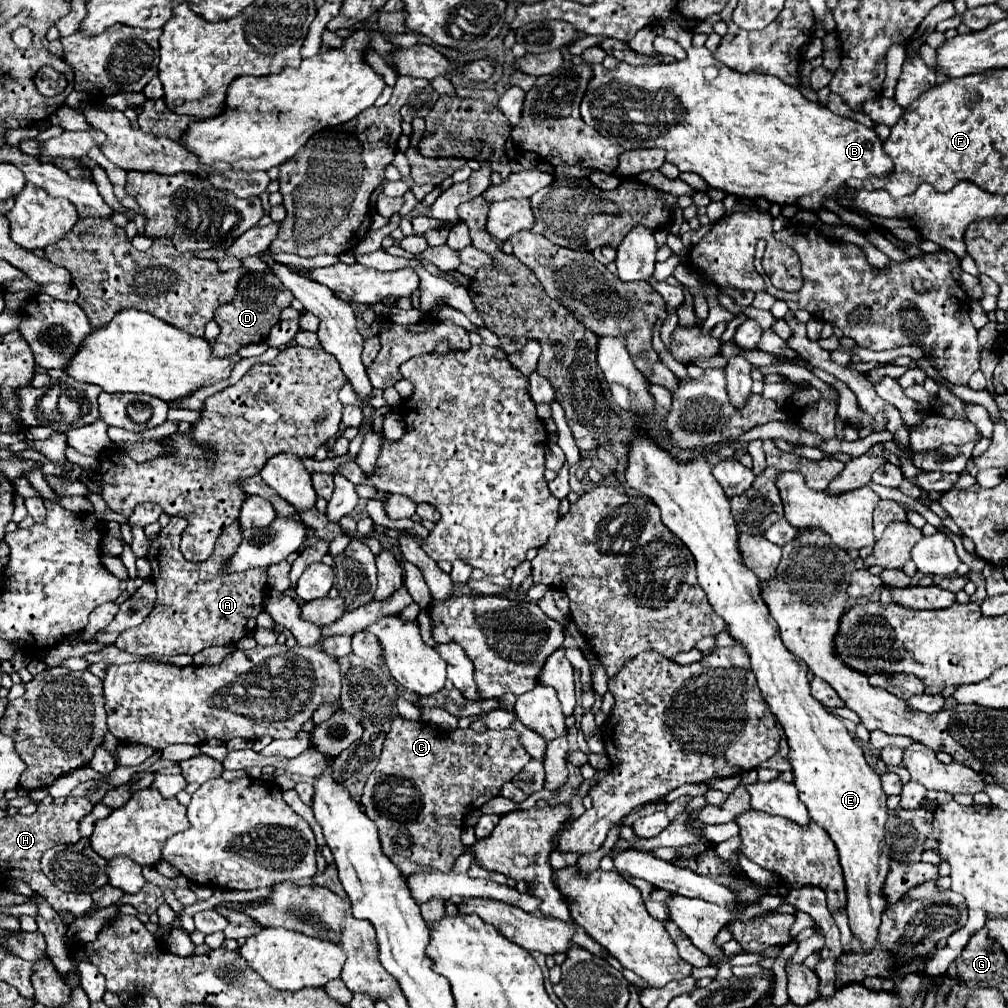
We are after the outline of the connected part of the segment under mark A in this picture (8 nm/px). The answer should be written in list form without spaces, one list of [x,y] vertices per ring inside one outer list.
[[[172,517],[160,535],[150,543],[148,561],[152,565],[152,581],[156,583],[158,599],[152,613],[142,625],[126,629],[118,635],[116,647],[132,655],[194,655],[208,647],[222,647],[240,641],[246,631],[256,627],[256,615],[262,611],[262,597],[266,595],[266,569],[252,569],[236,575],[220,575],[224,559],[240,545],[240,527],[230,525],[216,541],[214,553],[208,561],[188,563],[180,553],[180,535],[188,522]]]

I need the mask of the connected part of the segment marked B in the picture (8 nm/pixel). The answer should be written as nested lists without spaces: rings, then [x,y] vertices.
[[[692,49],[688,51],[688,57],[684,61],[676,61],[676,63],[668,63],[668,65],[654,65],[654,67],[632,67],[628,63],[620,63],[618,69],[608,71],[602,65],[592,65],[594,69],[594,77],[592,83],[588,85],[588,91],[584,93],[580,111],[582,111],[582,119],[594,127],[596,131],[600,131],[600,135],[604,137],[618,137],[620,145],[624,149],[642,149],[642,147],[662,147],[666,149],[666,161],[678,165],[680,171],[694,171],[698,173],[710,187],[714,189],[722,189],[724,193],[734,193],[742,199],[750,197],[764,197],[770,203],[778,203],[778,205],[800,205],[800,209],[810,209],[810,211],[818,211],[822,209],[822,201],[824,199],[834,199],[834,195],[840,189],[846,189],[848,193],[856,195],[858,191],[850,189],[846,185],[846,179],[850,177],[860,177],[860,179],[870,179],[870,177],[890,177],[894,173],[894,163],[888,157],[888,153],[884,151],[884,143],[882,139],[876,135],[876,131],[872,127],[864,127],[858,121],[850,119],[850,117],[842,117],[832,113],[828,107],[816,103],[816,101],[808,101],[796,87],[790,87],[786,83],[782,83],[776,77],[770,75],[744,75],[738,71],[732,71],[728,67],[724,67],[722,63],[716,63],[714,55],[706,49]]]

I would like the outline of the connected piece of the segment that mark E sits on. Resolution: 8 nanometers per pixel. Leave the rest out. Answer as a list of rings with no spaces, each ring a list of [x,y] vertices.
[[[640,427],[634,431],[630,443],[628,443],[628,465],[626,465],[626,483],[648,495],[662,511],[662,523],[684,541],[684,545],[692,551],[696,559],[698,569],[698,583],[708,595],[708,603],[712,609],[726,621],[728,633],[734,637],[736,643],[740,643],[748,655],[750,655],[750,667],[758,679],[758,687],[762,691],[764,701],[768,703],[770,711],[782,725],[786,737],[788,737],[788,761],[794,771],[794,785],[800,793],[800,801],[808,807],[808,813],[812,821],[816,821],[820,827],[826,829],[830,839],[834,841],[838,853],[840,853],[840,865],[844,869],[844,881],[846,881],[846,893],[848,893],[848,917],[850,917],[850,929],[854,935],[858,935],[864,941],[866,949],[872,949],[876,945],[876,935],[880,927],[880,915],[886,909],[882,885],[888,875],[888,847],[884,843],[884,823],[886,823],[886,795],[880,785],[880,777],[868,767],[862,749],[854,743],[844,723],[830,715],[828,709],[824,709],[822,703],[818,703],[808,685],[808,665],[792,655],[780,635],[776,621],[772,619],[766,601],[762,599],[762,581],[744,565],[742,553],[738,549],[738,529],[734,523],[734,517],[730,513],[730,501],[720,487],[720,483],[712,475],[712,465],[708,461],[708,451],[700,451],[698,457],[690,461],[676,459],[670,451],[660,447],[650,433]]]

